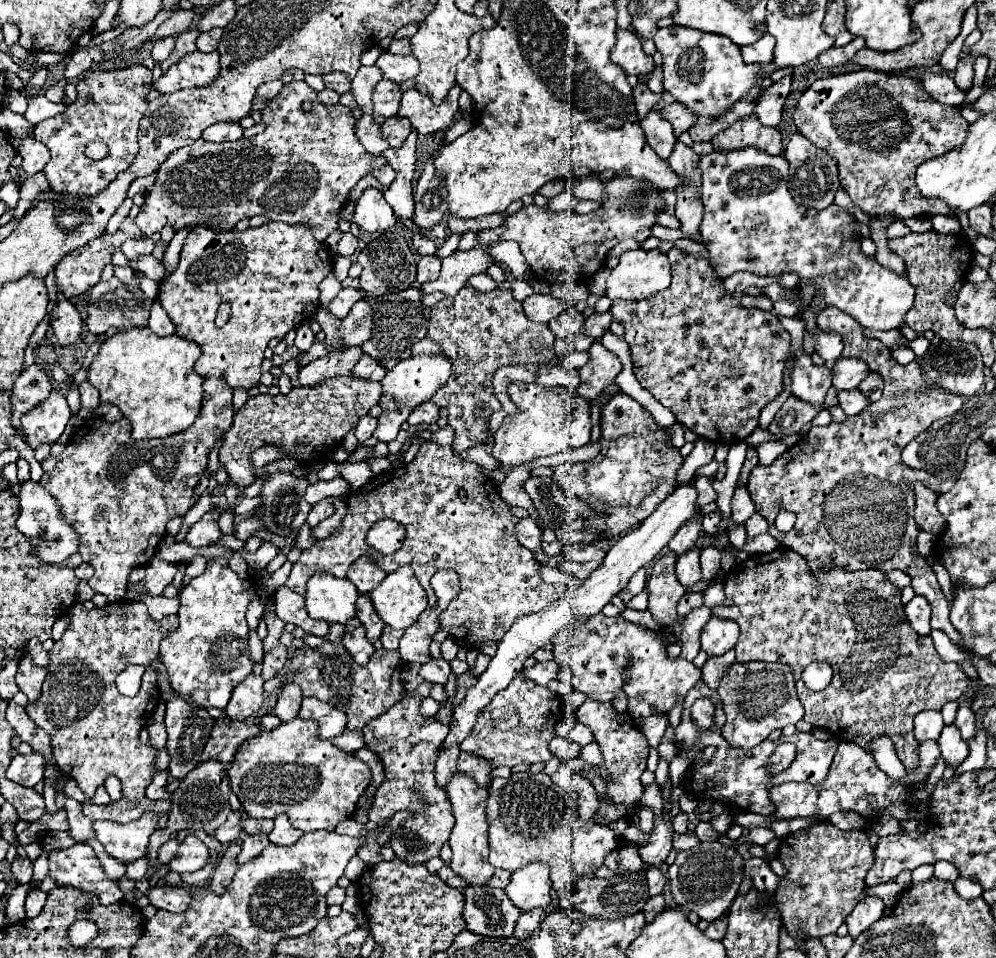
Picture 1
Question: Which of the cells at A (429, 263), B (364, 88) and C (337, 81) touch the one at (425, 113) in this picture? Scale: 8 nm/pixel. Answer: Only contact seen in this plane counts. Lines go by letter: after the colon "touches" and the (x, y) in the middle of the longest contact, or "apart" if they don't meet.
A: apart
B: apart
C: apart

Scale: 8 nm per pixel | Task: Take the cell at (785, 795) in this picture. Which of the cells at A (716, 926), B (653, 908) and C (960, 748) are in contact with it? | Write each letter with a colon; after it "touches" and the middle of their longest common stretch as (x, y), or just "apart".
A: apart
B: apart
C: touches (938, 746)

